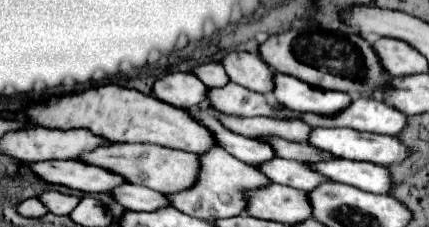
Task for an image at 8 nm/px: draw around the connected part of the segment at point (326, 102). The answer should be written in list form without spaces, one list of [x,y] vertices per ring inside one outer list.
[[[275,74],[275,98],[299,114],[339,114],[351,104],[351,96],[331,90],[315,90],[299,78]]]

